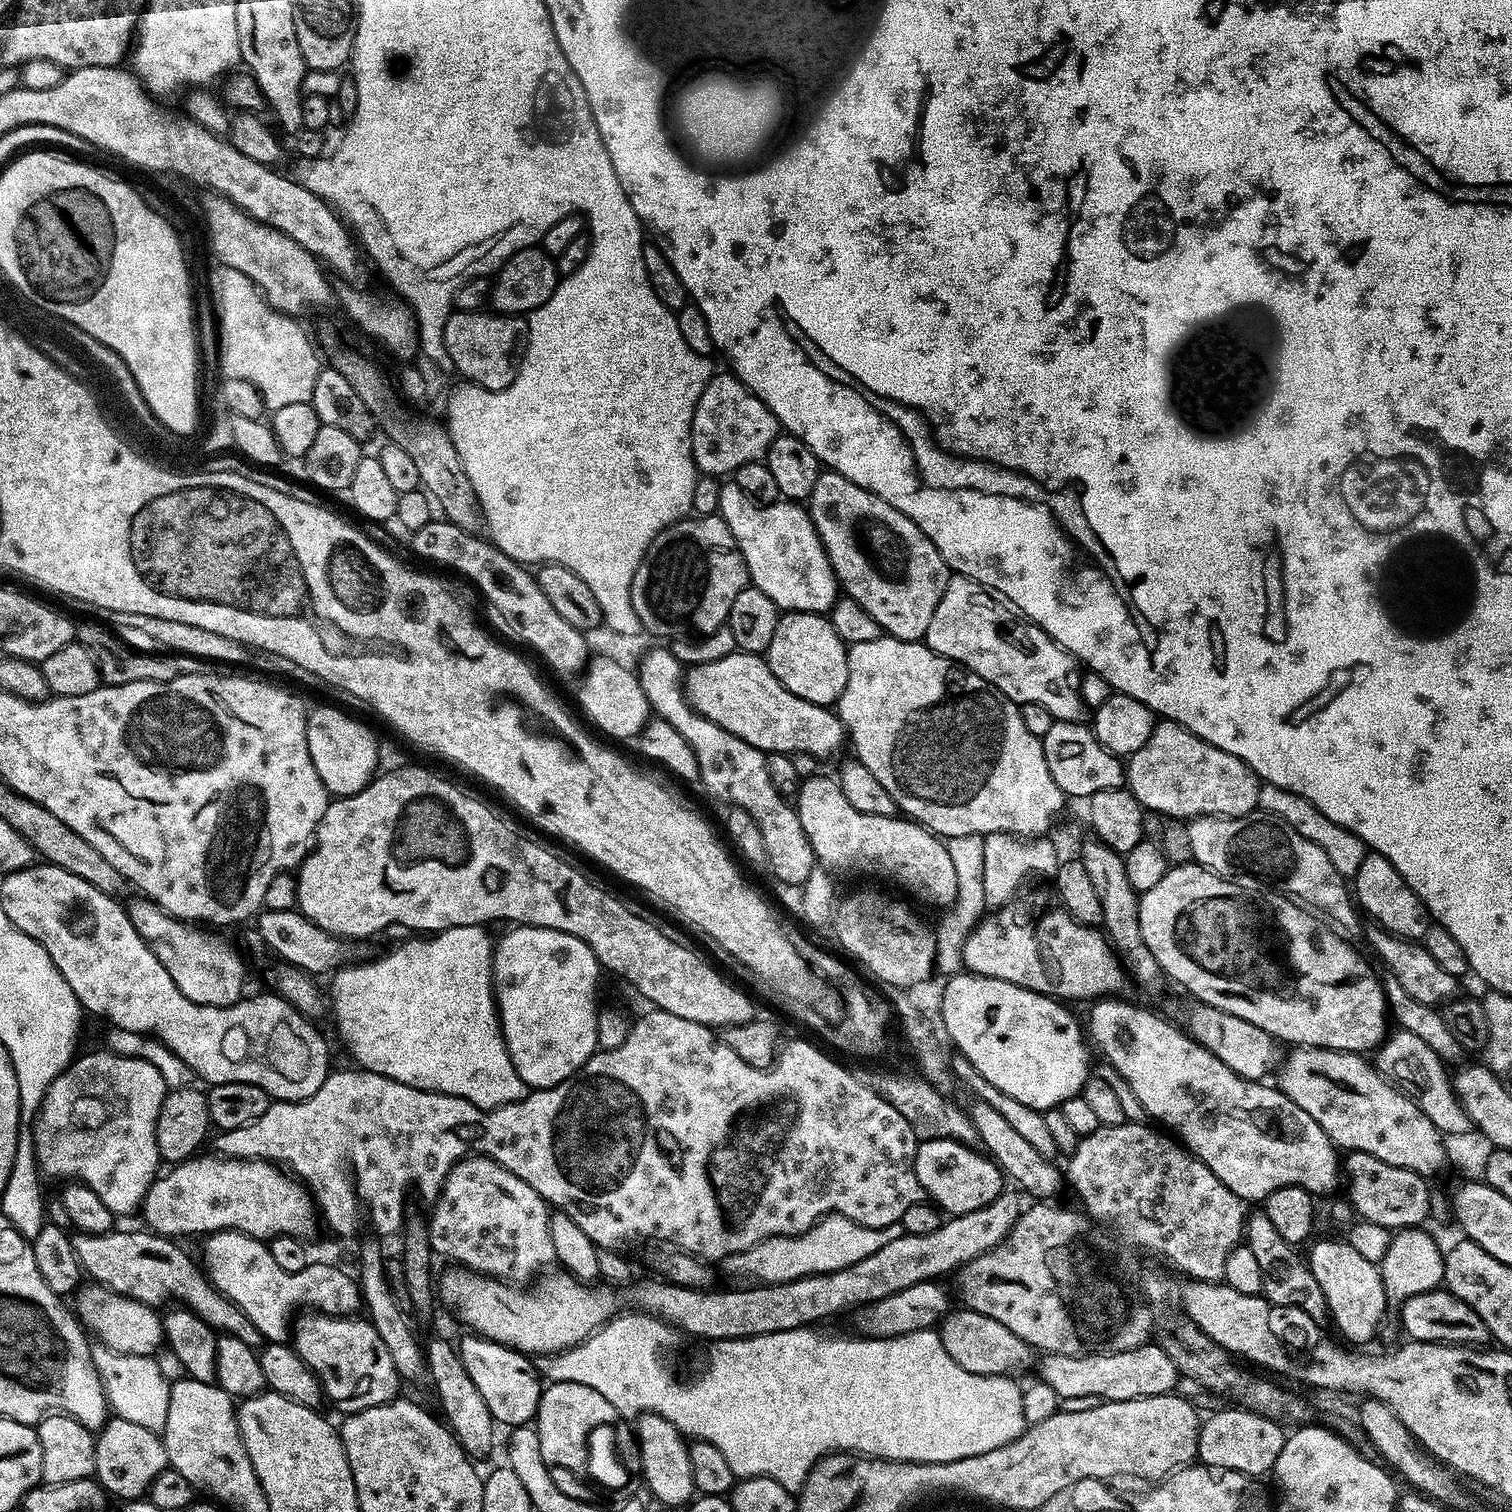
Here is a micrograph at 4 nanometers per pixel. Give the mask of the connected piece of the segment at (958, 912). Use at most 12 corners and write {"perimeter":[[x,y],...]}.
{"perimeter":[[984,837],[947,839],[955,901],[936,922],[936,970],[963,969],[987,911]]}

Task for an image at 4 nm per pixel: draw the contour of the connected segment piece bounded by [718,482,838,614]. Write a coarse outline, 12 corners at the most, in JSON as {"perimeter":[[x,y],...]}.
{"perimeter":[[720,486],[751,587],[831,613],[838,581],[807,507]]}

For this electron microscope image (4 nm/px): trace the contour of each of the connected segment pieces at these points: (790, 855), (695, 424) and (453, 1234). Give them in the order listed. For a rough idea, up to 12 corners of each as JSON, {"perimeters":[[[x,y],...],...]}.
{"perimeters":[[[652,646],[649,709],[690,746],[699,783],[745,808],[770,872],[804,885],[818,861],[767,755],[694,711],[685,669]],[[717,371],[692,419],[697,473],[763,461],[776,416]],[[487,1155],[448,1171],[431,1251],[524,1286],[556,1259],[549,1205]]]}

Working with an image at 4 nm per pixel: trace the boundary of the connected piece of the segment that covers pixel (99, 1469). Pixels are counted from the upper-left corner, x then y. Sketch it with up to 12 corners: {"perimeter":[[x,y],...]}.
{"perimeter":[[113,1415],[95,1438],[95,1479],[141,1499],[169,1467],[157,1433]]}

